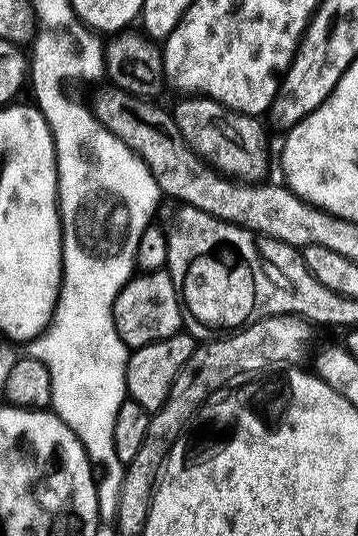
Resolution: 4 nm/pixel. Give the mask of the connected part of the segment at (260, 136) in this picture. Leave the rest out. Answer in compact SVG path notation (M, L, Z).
M186 96L181 99L178 107L173 107L174 122L180 128L180 136L194 149L198 157L213 167L219 174L241 184L258 184L270 170L270 146L266 143L267 127L261 126L259 119L252 114L240 114L237 110L229 110L211 98Z

